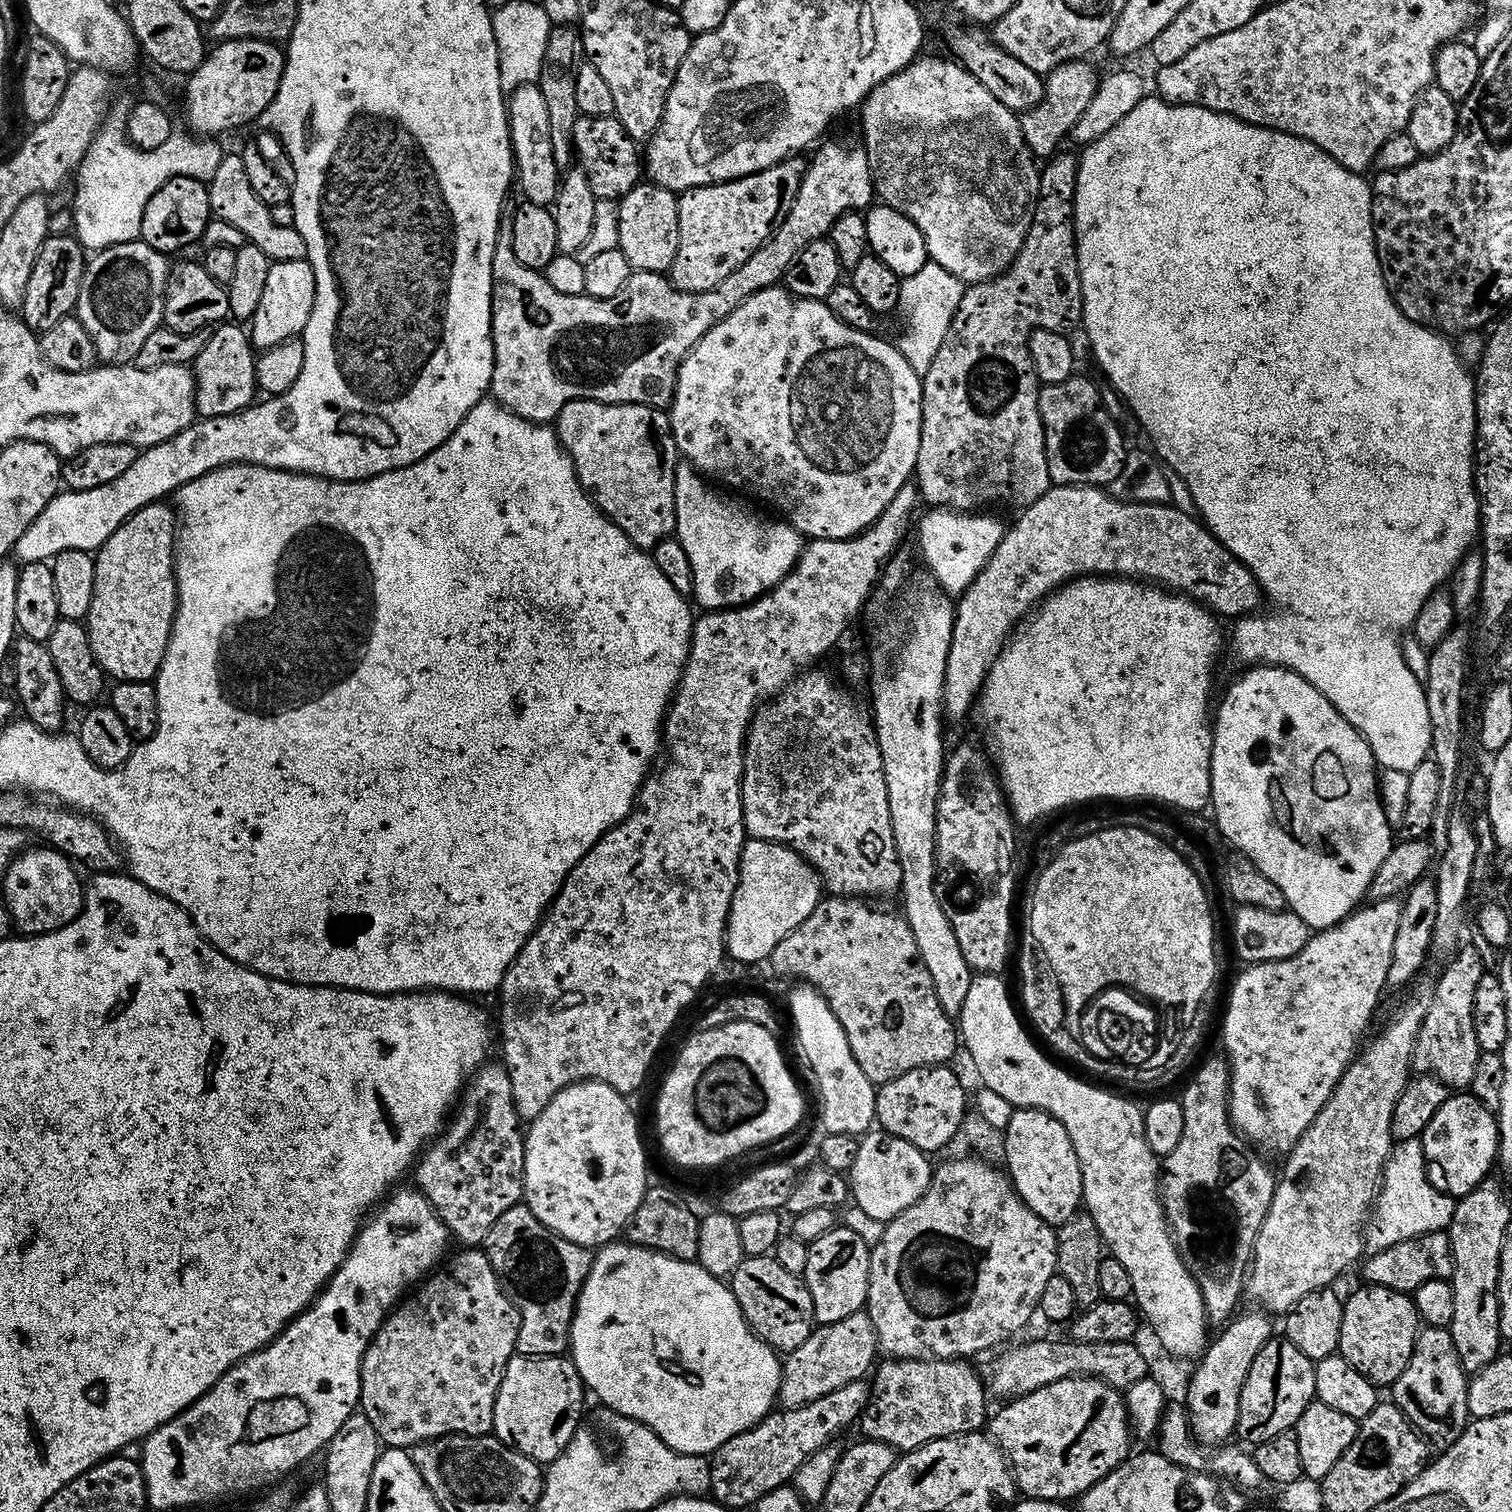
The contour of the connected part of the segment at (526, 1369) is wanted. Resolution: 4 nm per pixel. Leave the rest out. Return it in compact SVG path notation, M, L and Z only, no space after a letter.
M517 1354L513 1356L512 1361L508 1363L508 1369L504 1371L504 1380L500 1383L500 1389L496 1395L496 1409L493 1412L493 1435L508 1448L515 1448L516 1451L539 1462L541 1465L547 1466L553 1464L553 1462L561 1456L564 1450L568 1448L570 1442L575 1438L577 1430L582 1426L580 1415L584 1412L584 1396L586 1397L584 1381L580 1379L576 1365L572 1363L571 1359L565 1358L564 1356L537 1358L534 1356L522 1356Z

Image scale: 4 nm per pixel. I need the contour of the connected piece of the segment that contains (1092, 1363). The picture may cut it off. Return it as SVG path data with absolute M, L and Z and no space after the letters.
M1034 1340L1012 1347L1000 1355L992 1364L997 1386L991 1387L993 1399L1008 1402L1024 1399L1026 1395L1039 1388L1052 1385L1056 1381L1071 1379L1073 1376L1090 1375L1112 1385L1117 1390L1125 1390L1136 1384L1148 1372L1148 1360L1136 1349L1135 1343L1120 1344L1084 1344L1066 1340L1053 1345L1048 1340Z

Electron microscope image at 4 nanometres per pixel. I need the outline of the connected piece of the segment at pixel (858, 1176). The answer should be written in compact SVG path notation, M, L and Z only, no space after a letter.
M869 1131L863 1139L859 1141L860 1149L854 1158L854 1166L846 1176L850 1185L850 1196L855 1207L869 1221L887 1222L901 1216L926 1194L932 1181L934 1164L910 1142L886 1131Z

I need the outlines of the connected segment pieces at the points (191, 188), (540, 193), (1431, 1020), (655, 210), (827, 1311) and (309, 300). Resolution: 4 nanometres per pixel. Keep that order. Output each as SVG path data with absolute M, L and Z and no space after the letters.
M178 176L162 186L146 206L140 235L144 243L154 250L173 254L198 243L208 228L208 220L212 219L212 203L205 181L194 180L191 176Z
M527 84L511 93L508 105L508 127L512 130L512 154L518 169L518 184L524 187L527 203L553 203L562 174L554 162L554 142L550 139L550 110L539 84Z
M1434 992L1430 1010L1416 1044L1414 1068L1420 1074L1435 1074L1443 1084L1456 1090L1464 1090L1476 1076L1482 1053L1477 1040L1475 1009L1448 1008L1448 998L1442 992Z
M641 183L618 204L619 251L636 272L667 273L680 249L680 202L677 193L667 186Z
M839 1227L833 1232L822 1233L816 1241L808 1244L806 1270L802 1273L814 1302L815 1323L820 1326L840 1323L865 1311L868 1302L872 1248L861 1236L854 1234L854 1230Z
M307 260L282 262L281 264L273 263L270 278L266 278L266 294L262 294L262 302L256 311L256 319L250 324L253 341L255 343L260 342L261 349L267 350L299 337L303 333L304 327L310 322L315 305L316 279L311 264Z

